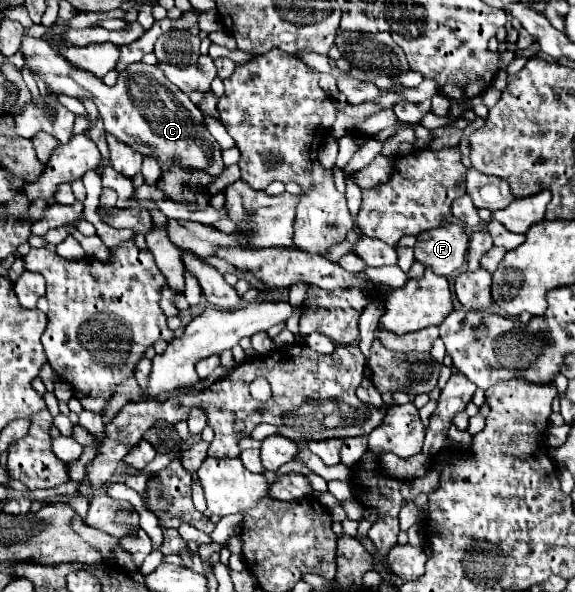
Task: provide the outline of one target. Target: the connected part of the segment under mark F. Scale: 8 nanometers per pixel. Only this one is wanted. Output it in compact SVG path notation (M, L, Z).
M450 223L438 229L422 231L414 245L414 257L422 265L430 267L436 275L452 275L462 267L466 249L466 231Z

